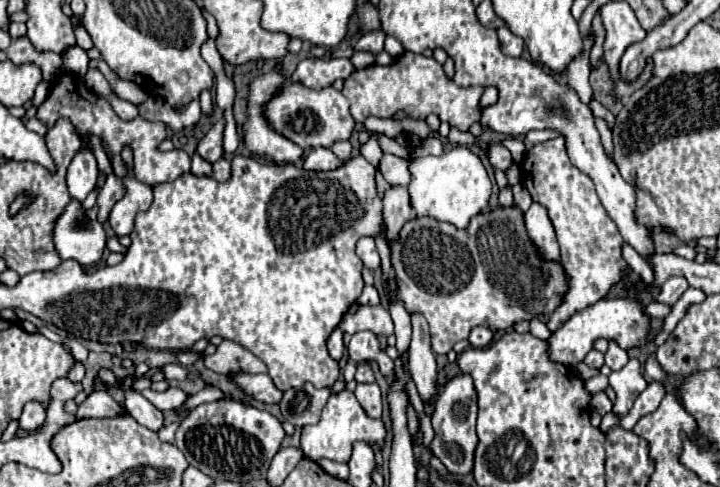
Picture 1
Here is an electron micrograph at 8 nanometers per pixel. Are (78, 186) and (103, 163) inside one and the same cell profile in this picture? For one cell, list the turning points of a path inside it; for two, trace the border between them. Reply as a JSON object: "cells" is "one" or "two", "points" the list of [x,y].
{"cells":"two","points":[[85,145],[89,145],[90,149],[92,150],[96,158],[98,170],[100,172]]}

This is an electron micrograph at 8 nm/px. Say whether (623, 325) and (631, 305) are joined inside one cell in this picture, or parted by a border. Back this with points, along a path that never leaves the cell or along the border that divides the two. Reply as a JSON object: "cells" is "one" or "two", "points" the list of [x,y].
{"cells":"one","points":[[629,315]]}

